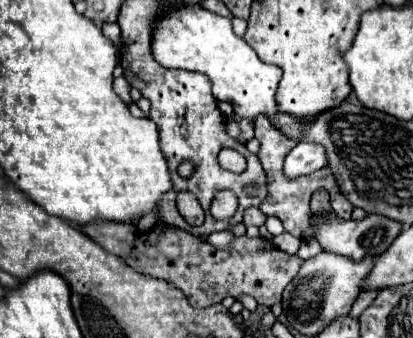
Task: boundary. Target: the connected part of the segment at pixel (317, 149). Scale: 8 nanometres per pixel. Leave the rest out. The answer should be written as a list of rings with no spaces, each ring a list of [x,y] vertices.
[[[299,142],[283,162],[283,172],[285,178],[297,178],[311,174],[315,170],[321,170],[327,164],[325,160],[325,148],[319,144],[309,144],[309,142]]]

